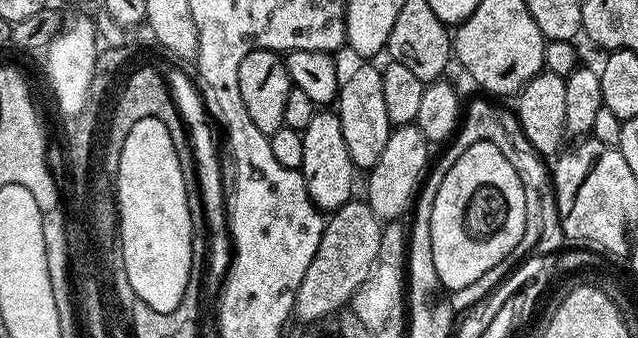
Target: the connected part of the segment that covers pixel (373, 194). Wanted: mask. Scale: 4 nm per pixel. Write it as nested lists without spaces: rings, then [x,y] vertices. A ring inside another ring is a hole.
[[[393,126],[390,137],[386,141],[386,149],[382,149],[382,157],[378,157],[376,164],[367,172],[366,201],[381,221],[400,219],[403,211],[406,209],[408,211],[413,206],[430,167],[428,150],[430,150],[429,141],[419,127]]]

